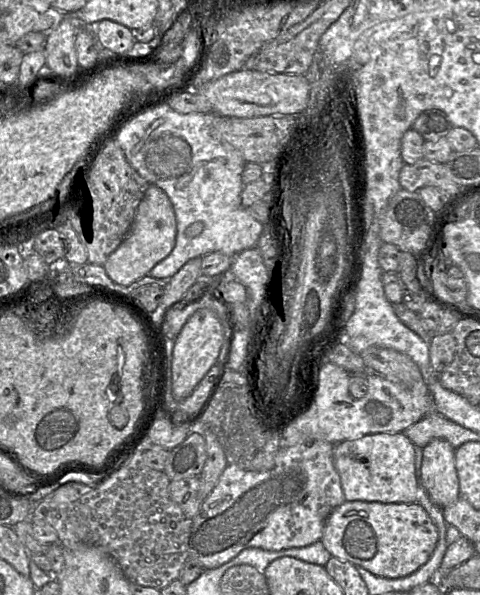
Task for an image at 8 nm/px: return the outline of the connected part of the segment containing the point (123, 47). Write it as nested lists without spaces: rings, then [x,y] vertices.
[[[103,19],[91,27],[102,46],[114,53],[128,53],[136,41],[131,29],[109,19]]]

